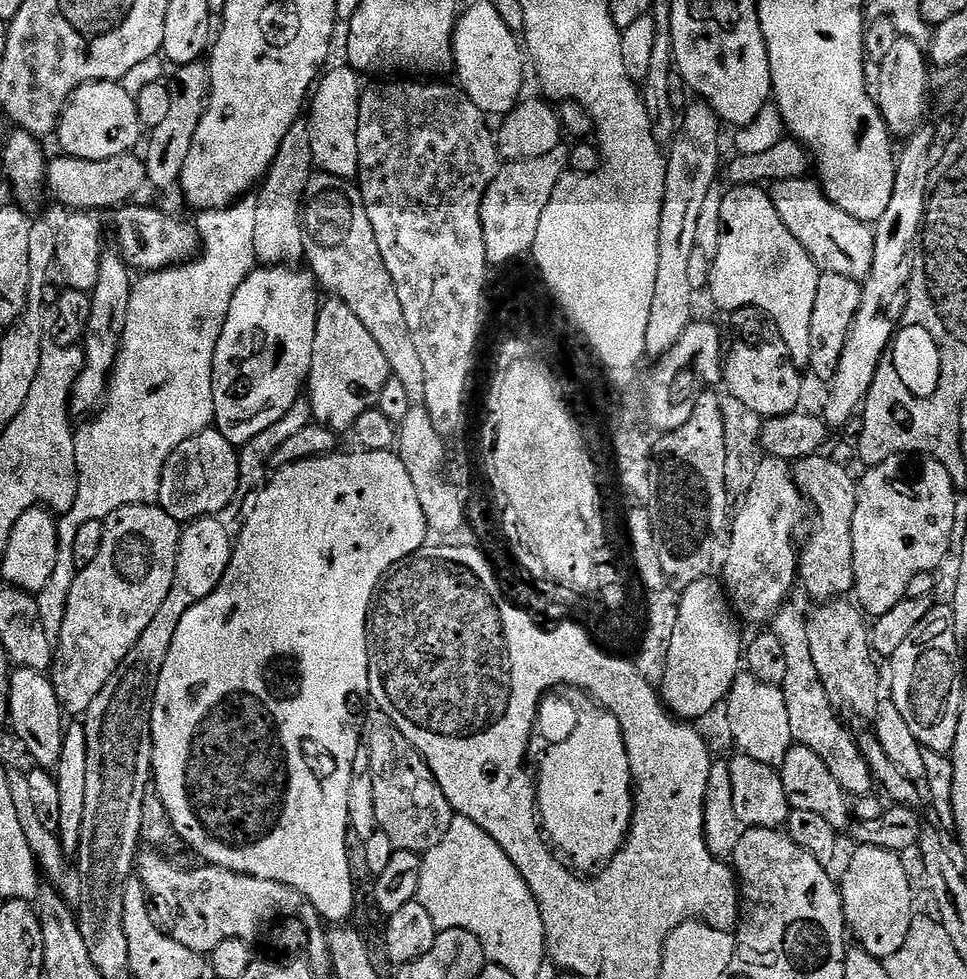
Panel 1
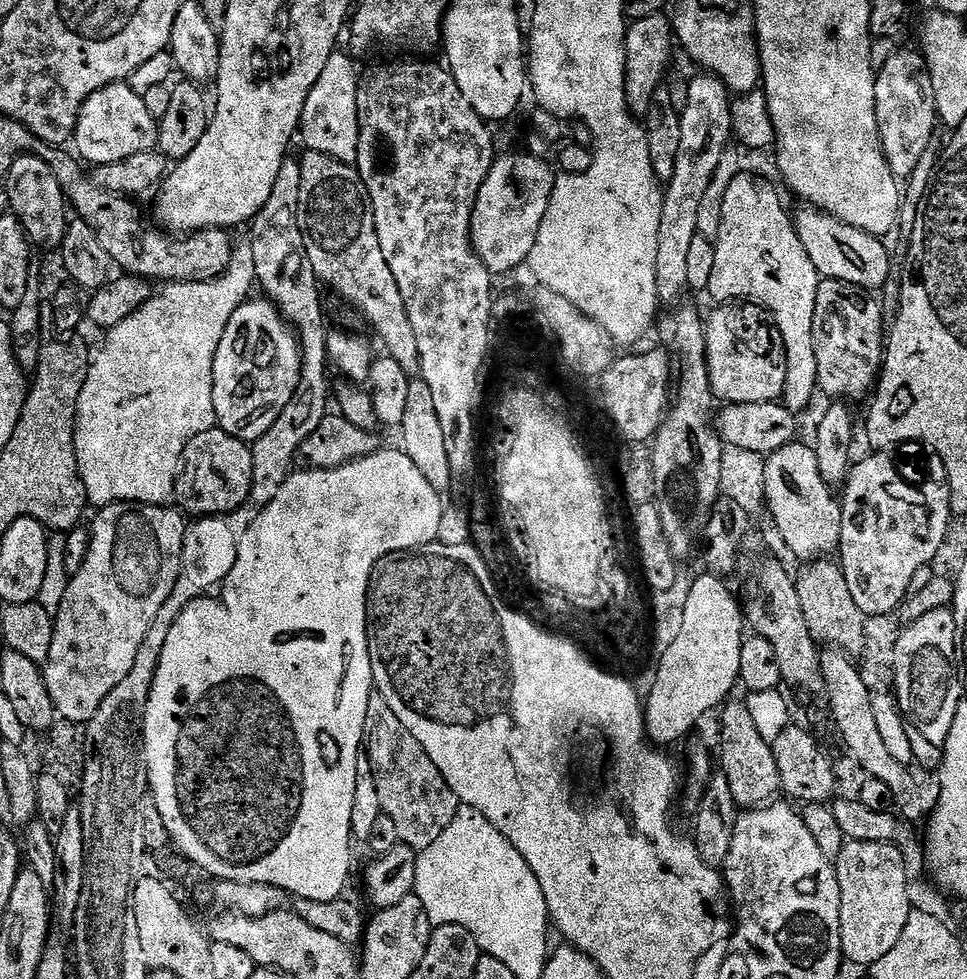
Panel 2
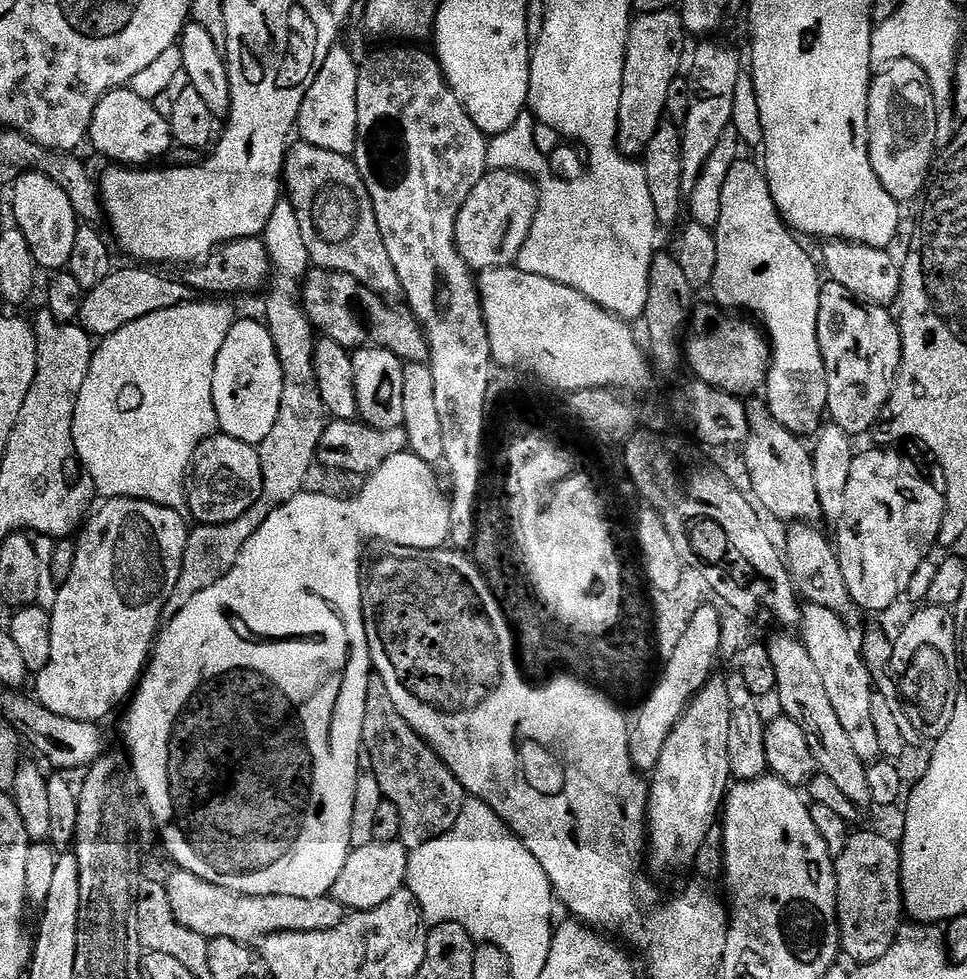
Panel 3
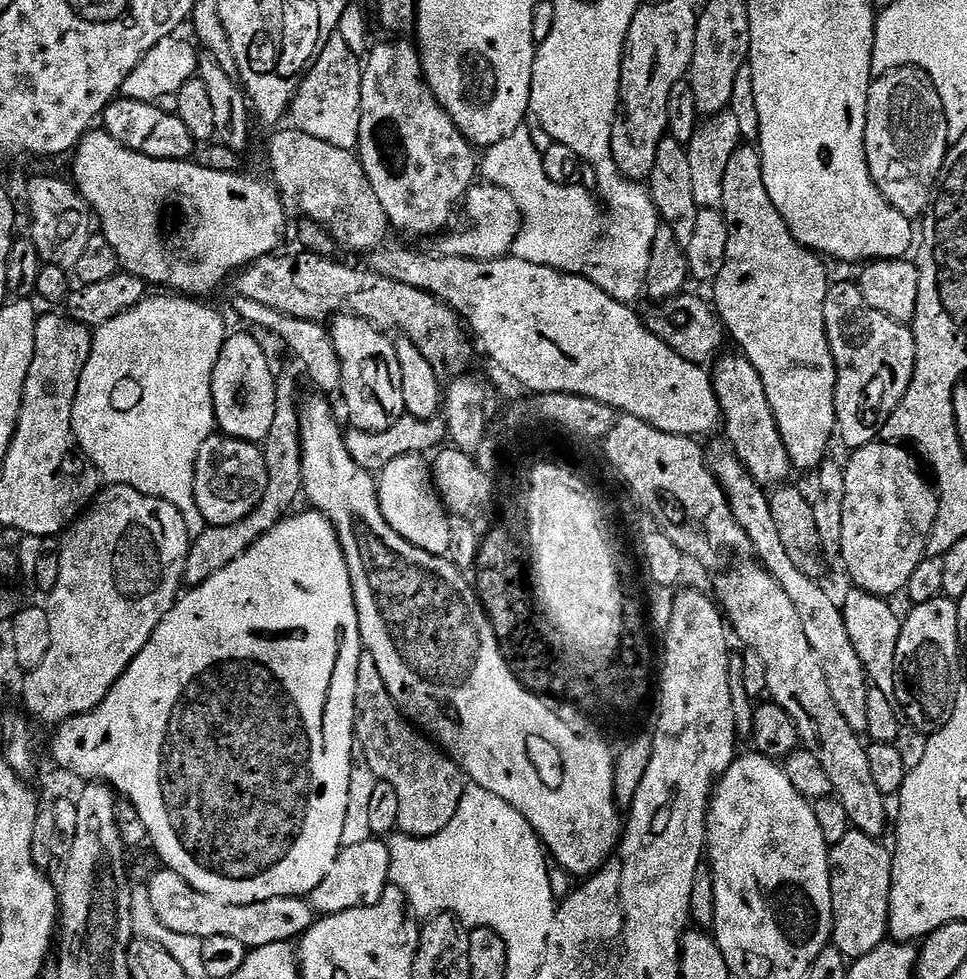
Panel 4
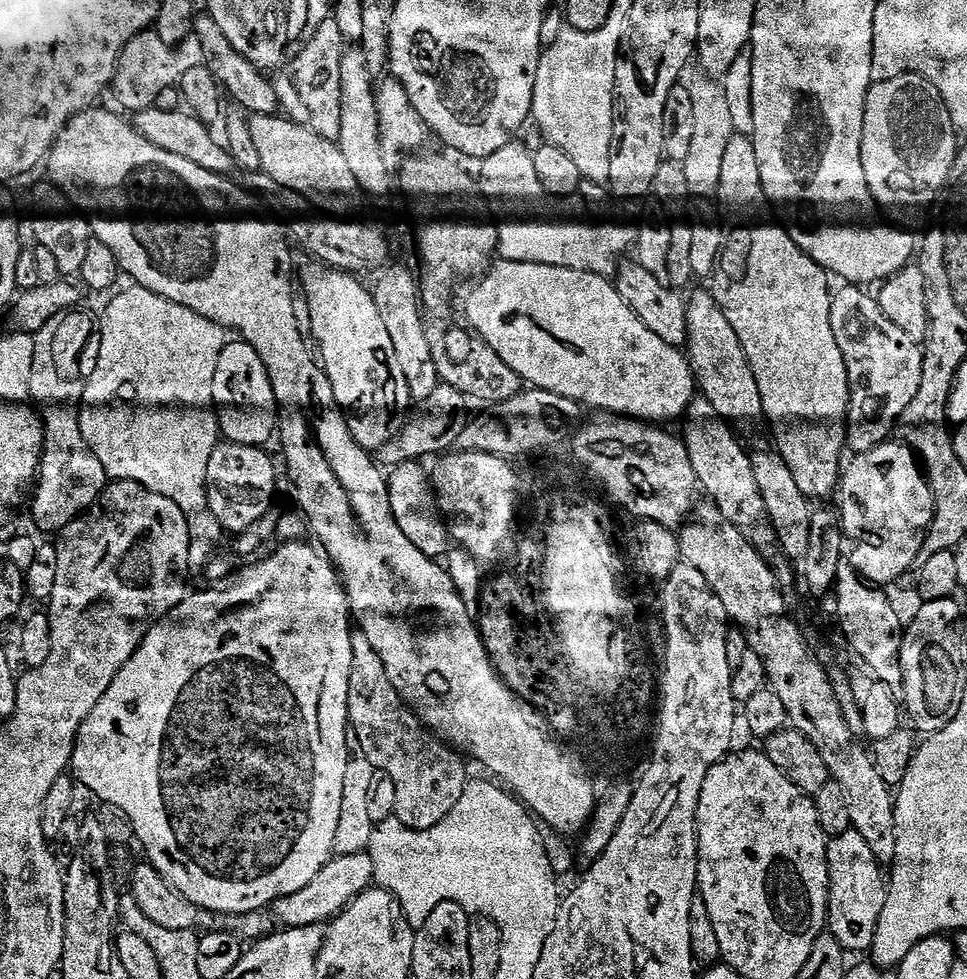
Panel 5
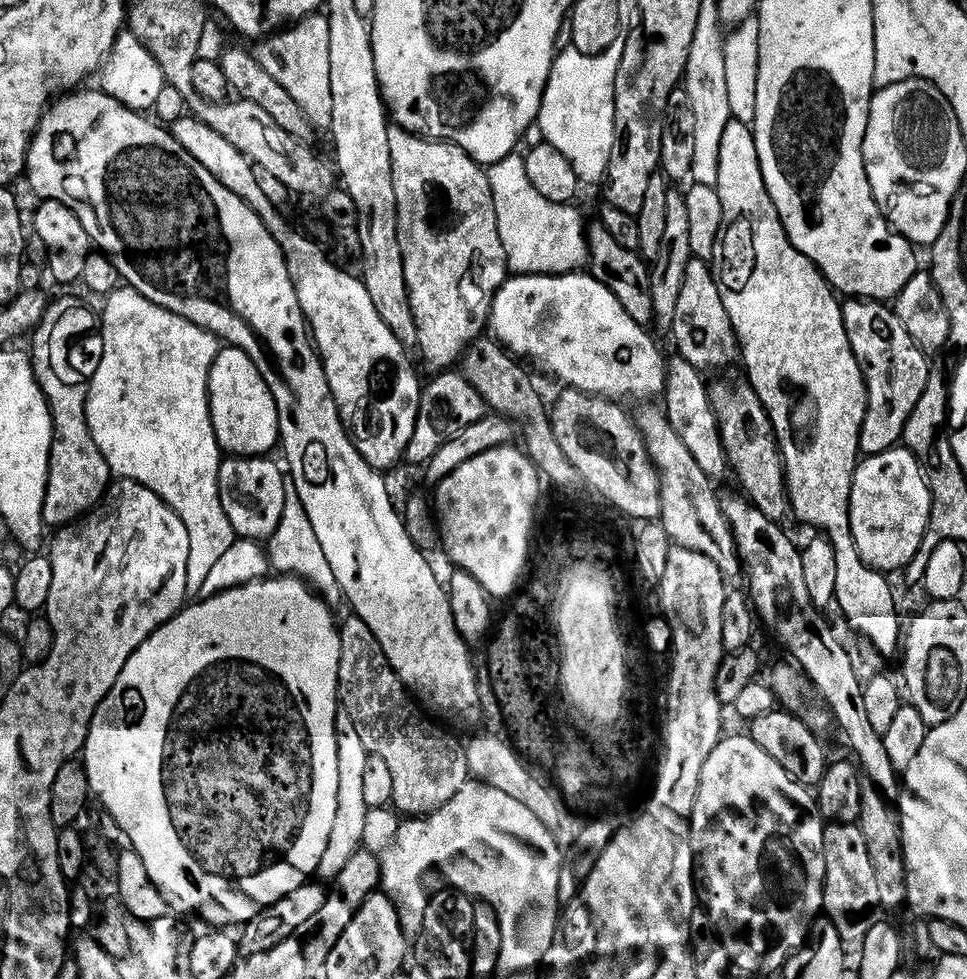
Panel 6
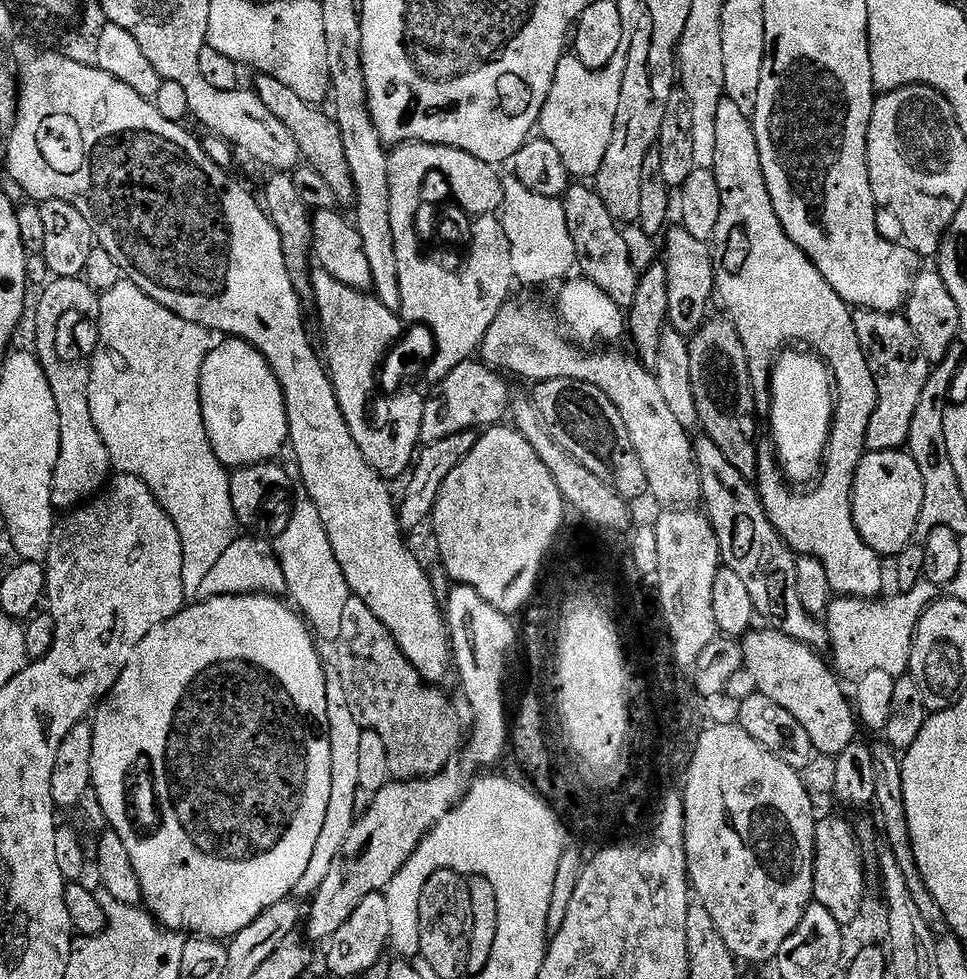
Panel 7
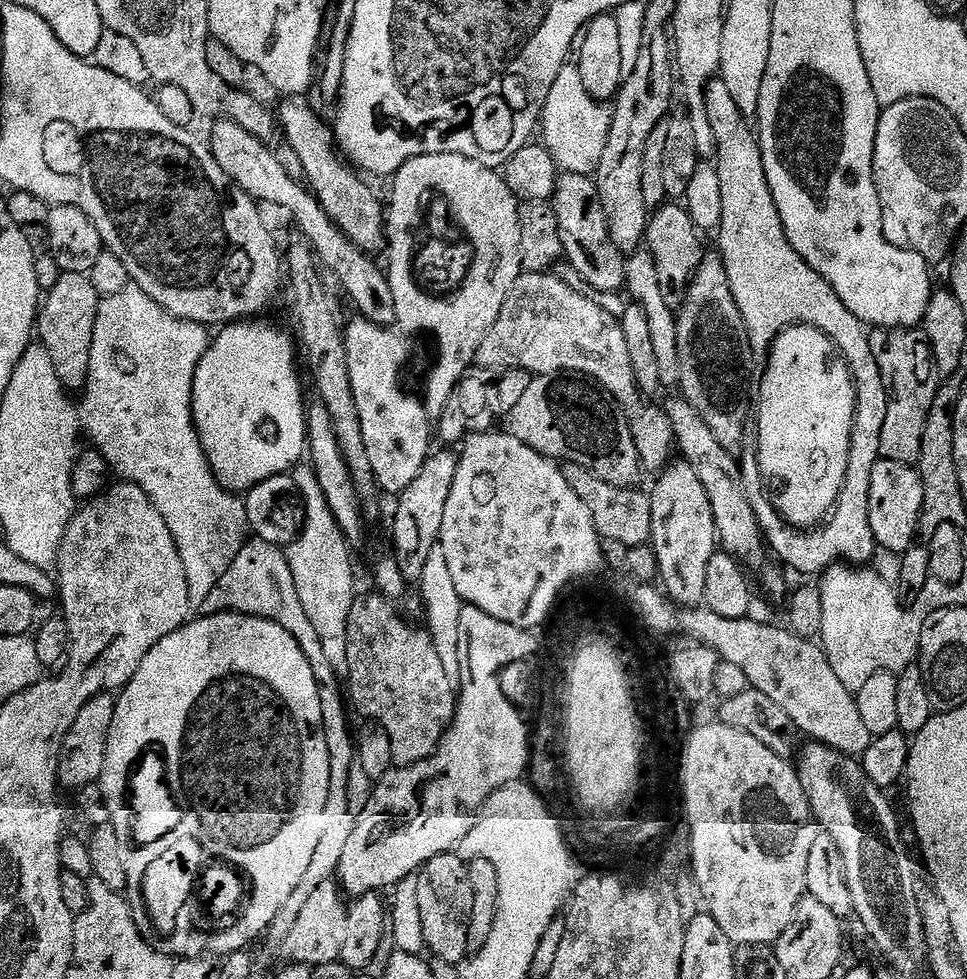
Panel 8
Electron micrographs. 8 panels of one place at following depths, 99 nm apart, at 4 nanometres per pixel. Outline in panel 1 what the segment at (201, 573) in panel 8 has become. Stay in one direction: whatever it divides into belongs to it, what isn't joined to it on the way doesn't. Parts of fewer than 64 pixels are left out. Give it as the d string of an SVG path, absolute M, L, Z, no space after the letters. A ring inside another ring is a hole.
M241 198L228 208L209 208L201 211L197 216L200 217L195 217L194 223L196 231L200 234L200 243L202 245L202 251L199 255L191 262L178 264L175 268L163 268L161 272L150 272L141 275L132 285L132 297L128 307L124 336L120 340L120 353L117 354L116 364L112 367L112 378L108 381L108 395L102 405L102 412L108 415L108 421L105 424L84 424L81 428L79 425L75 429L78 494L76 495L74 516L79 522L104 521L107 516L114 514L114 510L118 510L122 506L156 504L160 498L162 470L166 466L170 454L174 454L174 450L178 450L178 446L182 446L182 442L186 442L186 438L194 438L194 434L204 432L208 428L213 427L216 411L212 401L212 363L216 353L216 343L220 337L220 332L224 329L226 314L230 310L230 302L234 298L238 286L242 286L244 279L253 272L258 264L256 251L254 250L254 229L258 219L258 205L255 199Z

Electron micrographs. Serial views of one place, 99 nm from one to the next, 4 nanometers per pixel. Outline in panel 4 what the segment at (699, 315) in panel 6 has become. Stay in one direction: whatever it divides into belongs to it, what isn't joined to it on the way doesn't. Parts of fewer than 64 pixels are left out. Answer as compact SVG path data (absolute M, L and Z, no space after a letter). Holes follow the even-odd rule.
M742 354L735 355L721 355L710 368L714 394L720 403L723 431L728 431L728 440L732 443L731 451L756 481L762 486L783 485L787 481L784 479L794 472L794 466L790 462L790 454L786 454L774 410L770 410L766 386L762 386L758 370L754 370L747 358Z

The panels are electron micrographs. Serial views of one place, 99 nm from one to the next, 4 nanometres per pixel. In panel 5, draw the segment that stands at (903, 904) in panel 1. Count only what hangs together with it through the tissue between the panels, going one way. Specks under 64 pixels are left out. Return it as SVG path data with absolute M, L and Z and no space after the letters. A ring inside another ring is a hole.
M851 831L838 834L828 840L828 922L830 935L840 943L845 953L867 953L874 942L874 930L878 930L878 918L882 918L882 906L886 902L888 886L885 869L876 861L870 846L862 834Z

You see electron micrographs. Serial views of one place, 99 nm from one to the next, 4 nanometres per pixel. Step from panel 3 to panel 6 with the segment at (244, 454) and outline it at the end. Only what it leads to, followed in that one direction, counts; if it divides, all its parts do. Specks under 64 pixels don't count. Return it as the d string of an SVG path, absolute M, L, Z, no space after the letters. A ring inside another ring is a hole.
M241 456L220 461L216 481L220 487L222 510L230 518L230 526L237 537L257 542L267 542L278 530L286 506L286 472L274 461L264 456Z

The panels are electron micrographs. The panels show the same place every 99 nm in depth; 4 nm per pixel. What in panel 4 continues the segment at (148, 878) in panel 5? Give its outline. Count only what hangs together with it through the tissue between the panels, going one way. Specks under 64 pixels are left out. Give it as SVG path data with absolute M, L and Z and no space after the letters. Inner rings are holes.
M159 870L146 881L150 906L158 914L158 922L174 934L190 934L205 941L210 938L234 938L246 949L261 948L271 944L287 944L304 935L314 923L312 905L299 896L279 896L266 902L253 904L227 904L218 902L190 886L178 874Z

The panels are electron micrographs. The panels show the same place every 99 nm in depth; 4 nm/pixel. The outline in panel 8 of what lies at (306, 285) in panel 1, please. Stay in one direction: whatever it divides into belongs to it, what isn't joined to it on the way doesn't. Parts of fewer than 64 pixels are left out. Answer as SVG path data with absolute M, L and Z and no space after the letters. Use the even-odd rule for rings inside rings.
M249 318L239 322L233 322L221 327L220 332L215 333L214 339L209 343L206 354L198 362L198 368L192 382L192 420L196 424L196 433L202 442L202 450L210 462L212 472L216 480L227 492L237 494L247 493L258 482L266 482L266 478L285 475L293 466L301 463L306 456L306 445L308 443L308 431L306 425L306 403L304 404L300 394L300 376L296 373L296 360L298 364L298 352L294 347L294 340L280 328L267 324L264 318Z

